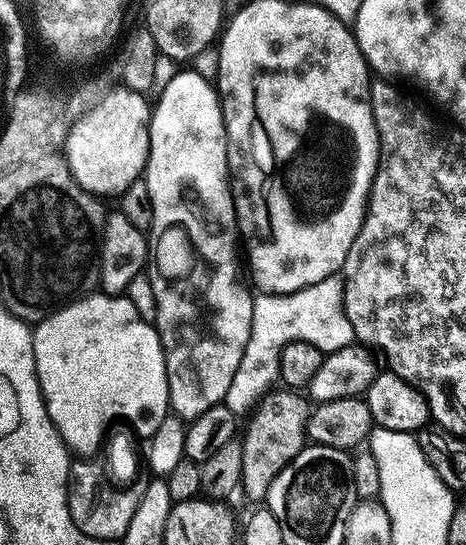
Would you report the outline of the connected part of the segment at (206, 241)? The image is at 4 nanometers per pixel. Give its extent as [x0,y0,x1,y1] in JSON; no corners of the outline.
[144,75,254,422]

